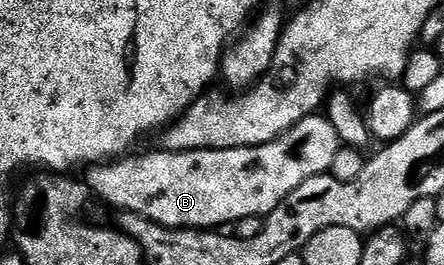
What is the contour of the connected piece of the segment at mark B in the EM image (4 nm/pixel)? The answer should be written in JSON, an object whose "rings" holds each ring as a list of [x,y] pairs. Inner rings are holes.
{"rings":[[[317,113],[298,121],[282,137],[257,147],[235,147],[221,151],[148,151],[145,155],[129,153],[119,159],[93,166],[86,176],[89,192],[104,203],[117,207],[117,212],[141,215],[163,227],[191,227],[193,229],[220,229],[223,223],[235,225],[242,217],[266,217],[302,181],[323,175],[331,168],[334,153],[342,144],[334,126],[323,114]]]}

